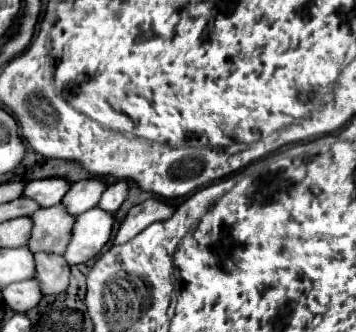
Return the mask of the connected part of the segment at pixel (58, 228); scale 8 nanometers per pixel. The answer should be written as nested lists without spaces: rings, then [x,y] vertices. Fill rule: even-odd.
[[[63,204],[51,206],[51,208],[39,208],[33,216],[33,232],[27,242],[29,250],[35,252],[51,252],[51,254],[63,254],[65,246],[71,238],[71,228],[75,218],[69,216],[63,208]]]

